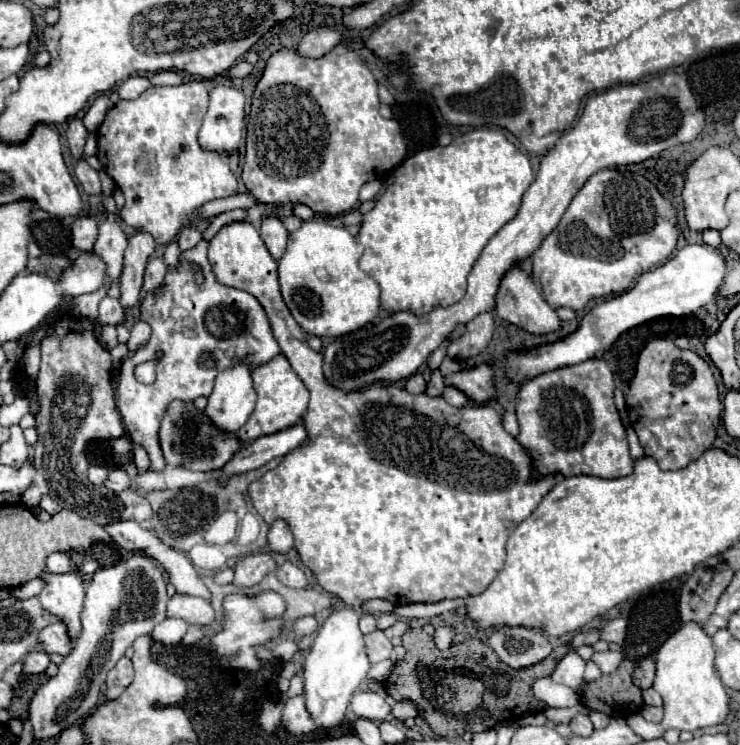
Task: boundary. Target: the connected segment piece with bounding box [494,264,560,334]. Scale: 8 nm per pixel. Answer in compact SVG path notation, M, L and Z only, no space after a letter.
M514 264L502 276L498 292L496 292L496 306L494 308L496 308L496 314L500 318L504 318L506 322L516 324L516 326L520 326L532 334L546 334L546 332L560 328L558 314L548 306L548 302L542 298L540 290L538 290L538 286L534 284L532 276L528 276L528 272L520 264Z

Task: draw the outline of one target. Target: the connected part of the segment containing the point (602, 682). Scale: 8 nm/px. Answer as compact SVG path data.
M622 660L618 670L612 674L604 674L598 680L582 686L582 702L598 712L606 712L608 716L632 716L642 706L642 692L632 682L634 662Z

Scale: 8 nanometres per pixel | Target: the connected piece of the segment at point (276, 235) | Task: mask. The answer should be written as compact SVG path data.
M276 216L264 218L262 228L260 228L260 236L262 236L268 252L274 256L274 260L278 260L280 254L284 254L284 246L288 240L288 230L284 228L282 220Z

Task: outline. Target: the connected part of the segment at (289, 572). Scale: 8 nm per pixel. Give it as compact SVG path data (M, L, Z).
M284 562L282 566L278 566L276 568L276 572L274 572L276 576L278 576L278 580L282 582L282 584L286 584L286 586L290 586L290 588L306 588L308 586L308 578L306 578L306 572L302 570L302 568L298 568L296 564L292 564L292 562Z

